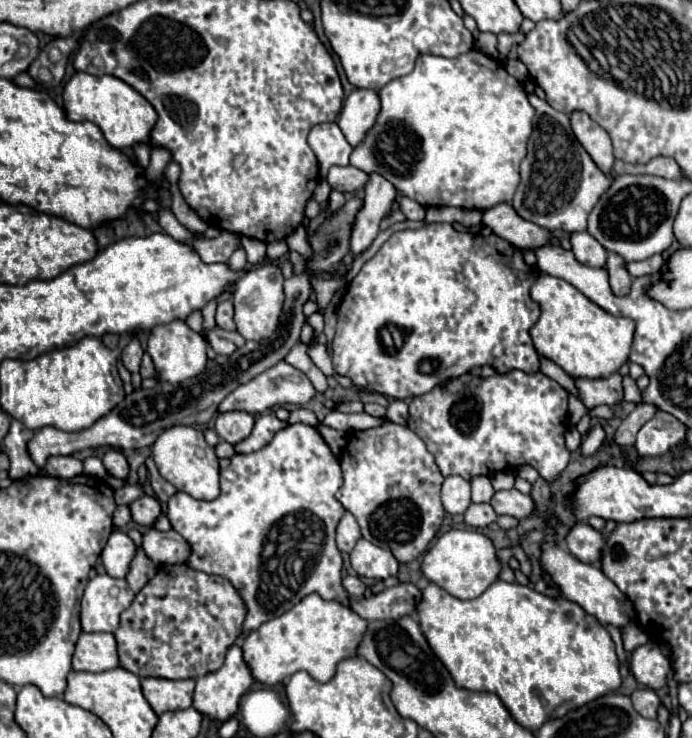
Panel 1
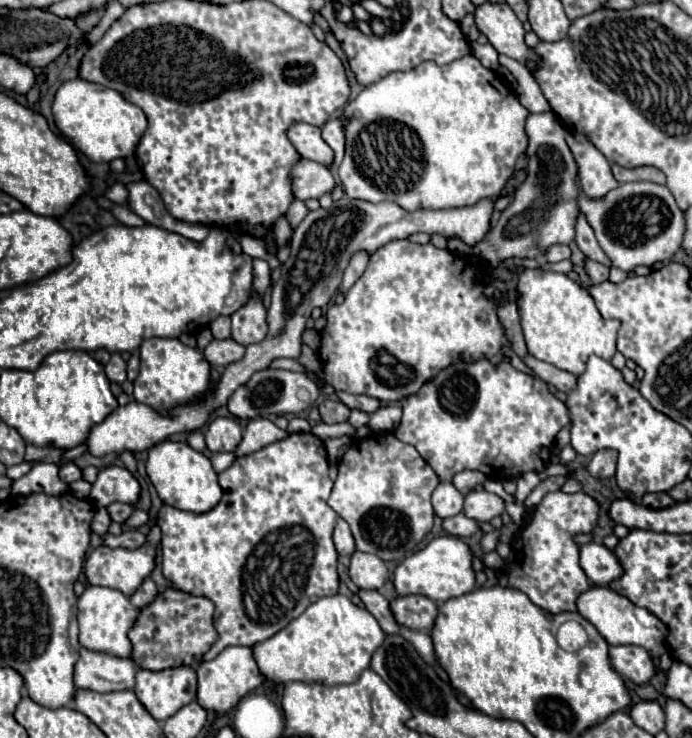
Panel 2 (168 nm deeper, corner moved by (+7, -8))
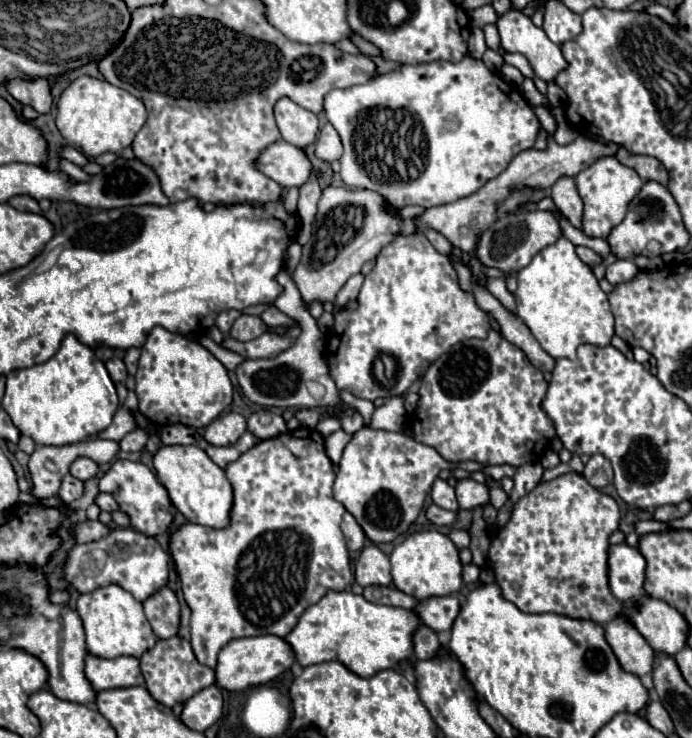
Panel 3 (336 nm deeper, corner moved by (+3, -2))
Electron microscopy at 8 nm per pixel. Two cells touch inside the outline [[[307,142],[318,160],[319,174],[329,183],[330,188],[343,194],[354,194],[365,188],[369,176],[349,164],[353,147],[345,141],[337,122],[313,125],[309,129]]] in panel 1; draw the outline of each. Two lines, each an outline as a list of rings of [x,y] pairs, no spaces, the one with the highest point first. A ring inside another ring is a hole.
[[[337,122],[318,123],[309,129],[307,137],[316,160],[318,160],[319,174],[324,177],[330,167],[349,165],[349,158],[353,147],[345,141]]]
[[[350,164],[330,167],[324,178],[329,183],[330,188],[341,191],[343,194],[345,192],[354,194],[357,190],[365,188],[369,181],[369,176],[365,176],[364,172],[360,172],[360,169],[356,169]]]

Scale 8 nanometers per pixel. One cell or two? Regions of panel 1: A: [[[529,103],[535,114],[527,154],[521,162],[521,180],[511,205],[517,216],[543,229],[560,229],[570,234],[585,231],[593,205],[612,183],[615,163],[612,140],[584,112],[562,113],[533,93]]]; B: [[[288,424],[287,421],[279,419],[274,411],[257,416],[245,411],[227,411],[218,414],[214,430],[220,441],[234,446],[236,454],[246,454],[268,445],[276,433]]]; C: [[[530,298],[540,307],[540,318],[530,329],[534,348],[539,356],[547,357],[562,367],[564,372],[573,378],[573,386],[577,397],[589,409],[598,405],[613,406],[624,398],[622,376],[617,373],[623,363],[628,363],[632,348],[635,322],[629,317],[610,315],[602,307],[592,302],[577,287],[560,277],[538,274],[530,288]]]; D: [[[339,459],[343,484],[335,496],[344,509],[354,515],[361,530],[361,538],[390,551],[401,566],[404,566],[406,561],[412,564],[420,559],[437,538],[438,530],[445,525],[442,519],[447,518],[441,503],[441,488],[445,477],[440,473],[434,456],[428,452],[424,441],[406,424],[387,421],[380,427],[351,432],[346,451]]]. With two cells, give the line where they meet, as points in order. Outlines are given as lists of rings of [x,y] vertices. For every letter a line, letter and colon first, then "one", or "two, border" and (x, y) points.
A: two, border (569, 114), (568, 120), (575, 139), (587, 152), (596, 167), (601, 172), (611, 175)
B: two, border (255, 416), (249, 435), (233, 445)
C: two, border (616, 372), (611, 372), (607, 376), (602, 377), (575, 376), (573, 378)
D: one

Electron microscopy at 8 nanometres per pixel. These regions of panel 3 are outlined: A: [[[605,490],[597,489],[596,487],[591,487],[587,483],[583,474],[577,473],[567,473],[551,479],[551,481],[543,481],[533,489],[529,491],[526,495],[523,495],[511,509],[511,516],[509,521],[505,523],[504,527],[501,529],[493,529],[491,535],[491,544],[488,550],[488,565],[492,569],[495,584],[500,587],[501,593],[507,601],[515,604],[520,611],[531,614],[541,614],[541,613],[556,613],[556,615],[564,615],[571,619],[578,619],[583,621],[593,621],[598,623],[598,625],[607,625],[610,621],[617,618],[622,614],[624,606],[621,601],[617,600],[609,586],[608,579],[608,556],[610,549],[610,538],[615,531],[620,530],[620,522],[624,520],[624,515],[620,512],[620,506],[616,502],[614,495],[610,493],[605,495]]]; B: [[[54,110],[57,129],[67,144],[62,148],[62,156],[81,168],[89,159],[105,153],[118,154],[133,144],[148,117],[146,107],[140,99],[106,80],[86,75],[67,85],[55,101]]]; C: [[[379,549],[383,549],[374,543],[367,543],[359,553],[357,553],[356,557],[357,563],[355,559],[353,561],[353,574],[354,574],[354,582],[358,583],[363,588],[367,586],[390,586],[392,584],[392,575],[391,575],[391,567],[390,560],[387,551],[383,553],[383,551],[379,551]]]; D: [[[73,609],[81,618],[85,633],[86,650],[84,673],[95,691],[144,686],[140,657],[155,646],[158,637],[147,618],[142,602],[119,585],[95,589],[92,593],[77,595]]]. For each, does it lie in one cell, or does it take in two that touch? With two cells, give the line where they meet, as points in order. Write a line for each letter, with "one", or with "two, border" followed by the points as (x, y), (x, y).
A: one
B: two, border (67, 145), (77, 148), (89, 158)
C: one
D: two, border (88, 654), (105, 658), (122, 655), (132, 655), (139, 658)

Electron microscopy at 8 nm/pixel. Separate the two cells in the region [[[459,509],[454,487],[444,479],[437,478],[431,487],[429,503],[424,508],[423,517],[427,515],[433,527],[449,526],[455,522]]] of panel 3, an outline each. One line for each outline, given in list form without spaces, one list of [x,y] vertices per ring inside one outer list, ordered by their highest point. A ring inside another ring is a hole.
[[[437,478],[433,482],[429,496],[429,502],[445,509],[446,511],[457,512],[460,507],[455,496],[454,487],[451,487],[444,479]]]
[[[427,503],[426,508],[424,508],[423,517],[427,515],[427,519],[433,523],[431,526],[449,526],[455,522],[456,512],[446,511],[441,507],[435,505],[435,503]]]

